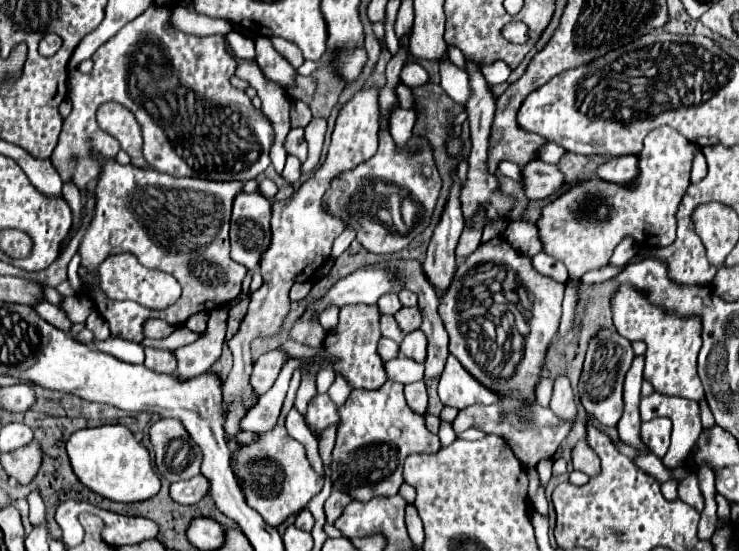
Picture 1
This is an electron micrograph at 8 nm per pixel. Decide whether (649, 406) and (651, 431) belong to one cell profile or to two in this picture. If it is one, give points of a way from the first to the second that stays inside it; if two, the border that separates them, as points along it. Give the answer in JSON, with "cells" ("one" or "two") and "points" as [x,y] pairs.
{"cells":"two","points":[[643,422],[650,422],[650,420],[653,420],[654,418],[661,417],[668,417],[671,420],[671,446],[669,447],[667,454],[662,459]]}

